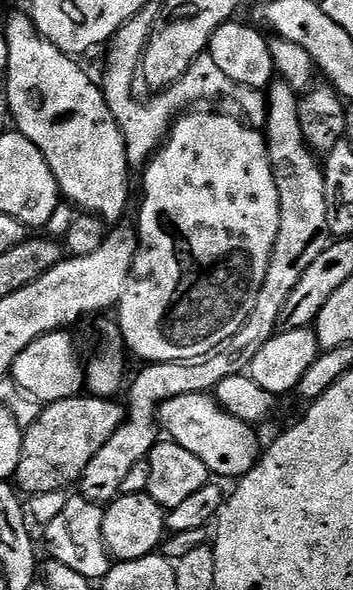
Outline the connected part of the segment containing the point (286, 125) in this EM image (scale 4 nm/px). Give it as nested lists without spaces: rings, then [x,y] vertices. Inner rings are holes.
[[[275,81],[270,84],[266,98],[265,138],[273,181],[277,185],[279,228],[273,253],[269,257],[269,269],[253,301],[253,309],[249,317],[245,317],[238,333],[225,340],[211,354],[203,355],[200,359],[187,359],[183,363],[149,363],[135,380],[130,380],[131,404],[126,404],[122,425],[115,430],[113,437],[109,437],[109,441],[105,441],[105,445],[101,445],[97,457],[93,457],[89,465],[85,466],[83,476],[77,483],[78,494],[89,501],[106,505],[124,490],[123,482],[134,473],[138,463],[140,466],[146,460],[160,438],[157,412],[163,402],[181,397],[182,394],[206,395],[214,392],[221,381],[244,374],[250,368],[261,345],[265,345],[265,341],[276,334],[281,309],[289,299],[289,293],[293,293],[305,269],[309,269],[309,265],[313,265],[313,261],[317,261],[317,257],[321,257],[327,248],[329,232],[325,217],[323,169],[316,152],[305,144],[302,137],[298,121],[300,96],[289,84]]]

